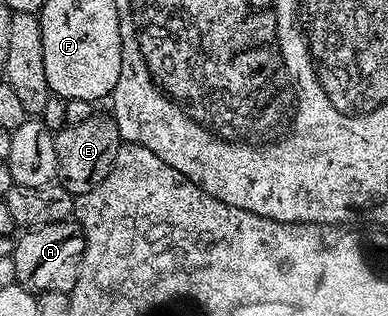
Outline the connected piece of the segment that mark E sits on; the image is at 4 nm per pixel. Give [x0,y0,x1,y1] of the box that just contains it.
[54,113,123,197]

